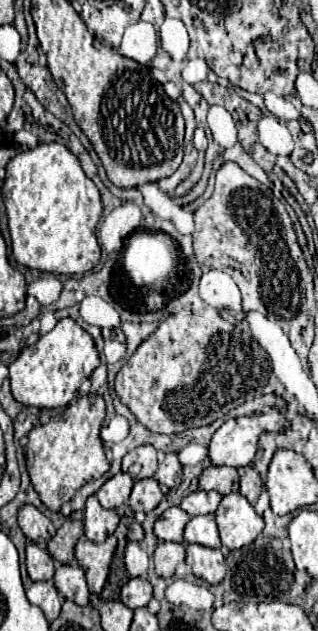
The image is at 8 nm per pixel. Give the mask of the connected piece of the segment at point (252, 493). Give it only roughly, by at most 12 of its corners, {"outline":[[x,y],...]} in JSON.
{"outline":[[252,465],[240,467],[240,493],[254,505],[262,493]]}

